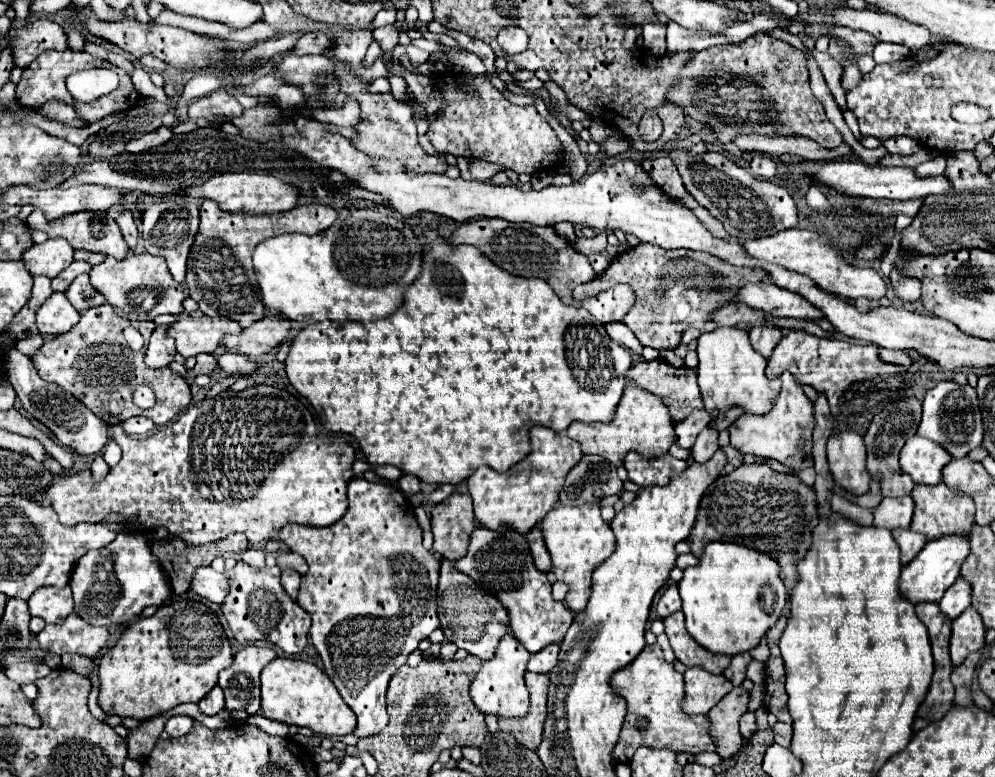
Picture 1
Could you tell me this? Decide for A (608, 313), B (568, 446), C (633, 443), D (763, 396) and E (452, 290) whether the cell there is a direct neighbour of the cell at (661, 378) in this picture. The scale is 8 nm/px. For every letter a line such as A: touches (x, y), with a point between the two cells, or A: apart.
A: apart
B: apart
C: touches (655, 395)
D: touches (699, 388)
E: touches (628, 369)

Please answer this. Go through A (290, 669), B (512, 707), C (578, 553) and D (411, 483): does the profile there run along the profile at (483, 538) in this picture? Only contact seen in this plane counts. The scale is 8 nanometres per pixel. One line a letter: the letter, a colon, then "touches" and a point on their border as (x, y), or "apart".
A: apart
B: touches (520, 642)
C: touches (568, 608)
D: apart

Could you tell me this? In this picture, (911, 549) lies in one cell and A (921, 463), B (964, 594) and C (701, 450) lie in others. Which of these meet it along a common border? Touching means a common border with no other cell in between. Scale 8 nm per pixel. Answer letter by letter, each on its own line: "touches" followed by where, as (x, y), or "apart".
A: apart
B: apart
C: apart

